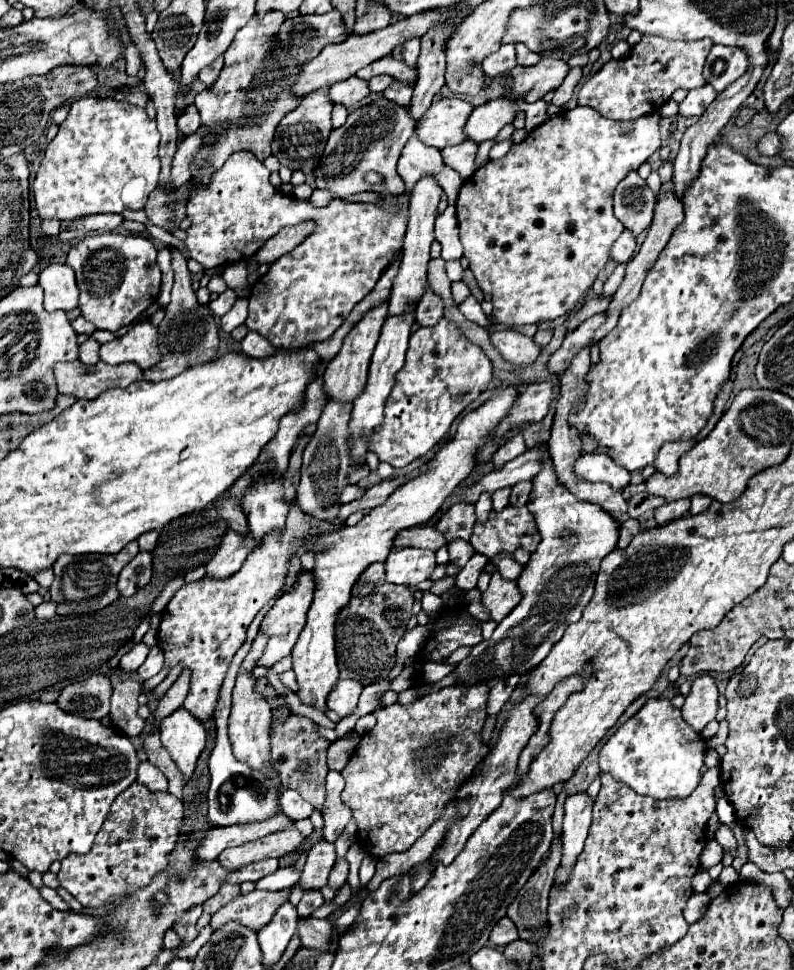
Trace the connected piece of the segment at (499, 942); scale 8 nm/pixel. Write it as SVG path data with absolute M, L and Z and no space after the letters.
M509 917L499 919L497 925L493 927L491 935L489 935L489 943L495 945L495 947L505 947L505 945L509 945L509 943L515 941L515 939L519 939L517 927L511 923Z

